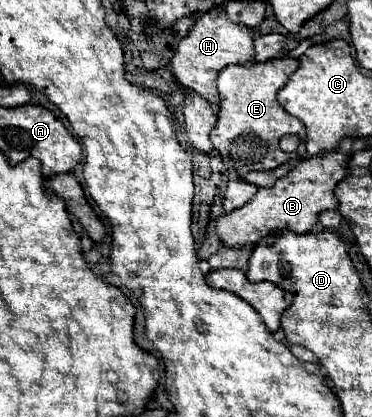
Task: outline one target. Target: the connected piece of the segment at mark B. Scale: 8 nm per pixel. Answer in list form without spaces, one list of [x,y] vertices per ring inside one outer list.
[[[325,152],[307,160],[301,160],[287,176],[279,178],[271,188],[259,188],[257,194],[245,206],[223,214],[217,218],[215,230],[219,240],[237,250],[243,246],[255,246],[265,240],[273,240],[283,230],[293,230],[297,234],[311,232],[319,222],[319,214],[337,208],[337,198],[333,194],[335,186],[345,178],[349,156],[341,152]]]

